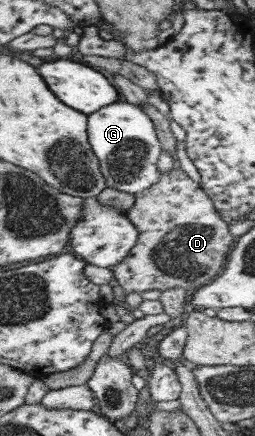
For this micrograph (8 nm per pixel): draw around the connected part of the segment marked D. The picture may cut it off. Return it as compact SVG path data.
M177 165L170 172L161 173L161 181L150 189L136 193L136 205L127 212L128 217L139 229L139 241L132 249L131 255L113 268L100 268L87 264L86 275L98 285L112 285L115 281L125 291L125 301L132 307L140 307L142 291L164 290L182 287L190 295L196 293L203 285L213 282L222 273L222 263L226 255L233 251L234 237L228 229L228 222L222 219L215 206L215 200L201 187L201 183L192 181Z

